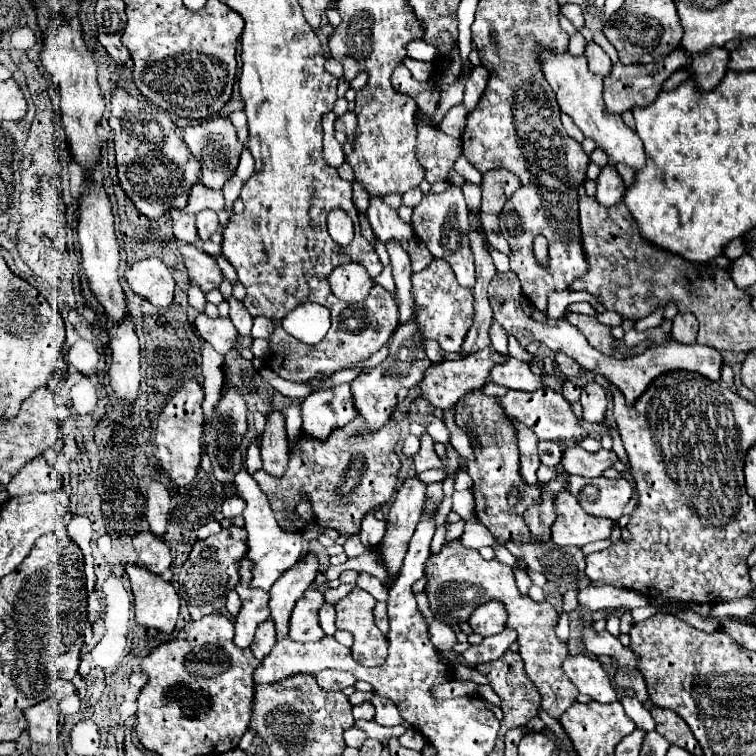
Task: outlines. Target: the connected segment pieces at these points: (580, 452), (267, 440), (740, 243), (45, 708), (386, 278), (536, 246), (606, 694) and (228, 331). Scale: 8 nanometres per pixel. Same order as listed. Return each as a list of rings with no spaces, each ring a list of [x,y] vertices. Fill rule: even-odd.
[[[581,445],[567,447],[561,457],[563,471],[569,475],[581,475],[581,477],[601,477],[601,473],[611,467],[617,461],[615,451],[601,449],[597,453],[585,451]]]
[[[271,411],[267,415],[267,427],[261,435],[261,459],[265,473],[273,477],[285,475],[289,463],[289,449],[287,449],[285,419],[279,411]]]
[[[735,239],[735,241],[731,241],[727,247],[725,247],[725,255],[731,259],[731,261],[735,261],[737,257],[741,257],[741,255],[745,255],[747,253],[747,243],[743,241],[743,239]]]
[[[55,697],[45,699],[33,707],[27,707],[23,715],[29,723],[27,733],[33,743],[45,745],[45,743],[51,743],[57,739],[61,709],[59,709],[59,701]]]
[[[391,265],[389,267],[385,267],[381,273],[379,273],[379,277],[375,279],[379,285],[383,285],[389,293],[395,293],[395,283],[393,283],[393,275],[391,275]]]
[[[535,237],[533,241],[533,253],[535,253],[535,259],[539,261],[539,265],[547,265],[549,263],[549,255],[547,255],[547,239],[545,237]]]
[[[569,655],[567,661],[563,661],[563,669],[581,695],[587,695],[597,703],[611,703],[617,699],[615,689],[597,659],[589,655]]]
[[[201,313],[201,315],[197,317],[195,325],[197,325],[199,335],[201,335],[207,343],[211,343],[213,349],[215,349],[217,353],[221,353],[221,355],[225,355],[227,351],[231,351],[231,349],[235,347],[235,343],[237,343],[239,333],[237,333],[237,329],[233,327],[231,319],[223,319],[223,317],[211,319],[211,317],[207,317],[207,315]]]

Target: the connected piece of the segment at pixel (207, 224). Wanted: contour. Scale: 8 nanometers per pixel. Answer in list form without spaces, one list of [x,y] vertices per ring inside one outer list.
[[[207,209],[203,213],[197,213],[195,219],[197,219],[197,235],[199,235],[199,241],[209,241],[209,237],[219,229],[217,213],[211,213]]]

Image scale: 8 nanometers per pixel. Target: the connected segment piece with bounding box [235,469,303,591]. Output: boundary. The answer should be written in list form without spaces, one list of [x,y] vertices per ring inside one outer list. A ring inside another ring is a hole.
[[[241,469],[237,475],[235,475],[235,485],[237,485],[237,493],[245,499],[247,507],[243,511],[243,517],[245,517],[245,529],[249,533],[249,551],[247,551],[247,559],[253,563],[253,569],[251,569],[251,583],[249,587],[261,587],[263,591],[269,591],[273,587],[273,583],[279,579],[279,575],[289,569],[295,561],[301,559],[303,555],[303,537],[289,537],[277,523],[271,507],[269,507],[269,501],[267,501],[267,495],[259,489],[259,485],[255,485],[255,479],[245,471]]]

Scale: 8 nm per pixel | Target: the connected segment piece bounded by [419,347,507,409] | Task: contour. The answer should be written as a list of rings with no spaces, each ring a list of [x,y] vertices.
[[[487,347],[487,349],[481,349],[479,353],[473,353],[471,357],[461,357],[457,361],[443,361],[443,363],[437,363],[437,365],[431,365],[423,377],[423,381],[419,383],[421,391],[423,391],[423,397],[433,405],[433,407],[439,407],[439,409],[449,409],[453,407],[465,393],[469,393],[471,389],[481,389],[487,379],[489,379],[489,373],[491,369],[497,365],[497,363],[505,363],[507,357],[497,353],[493,347]]]

